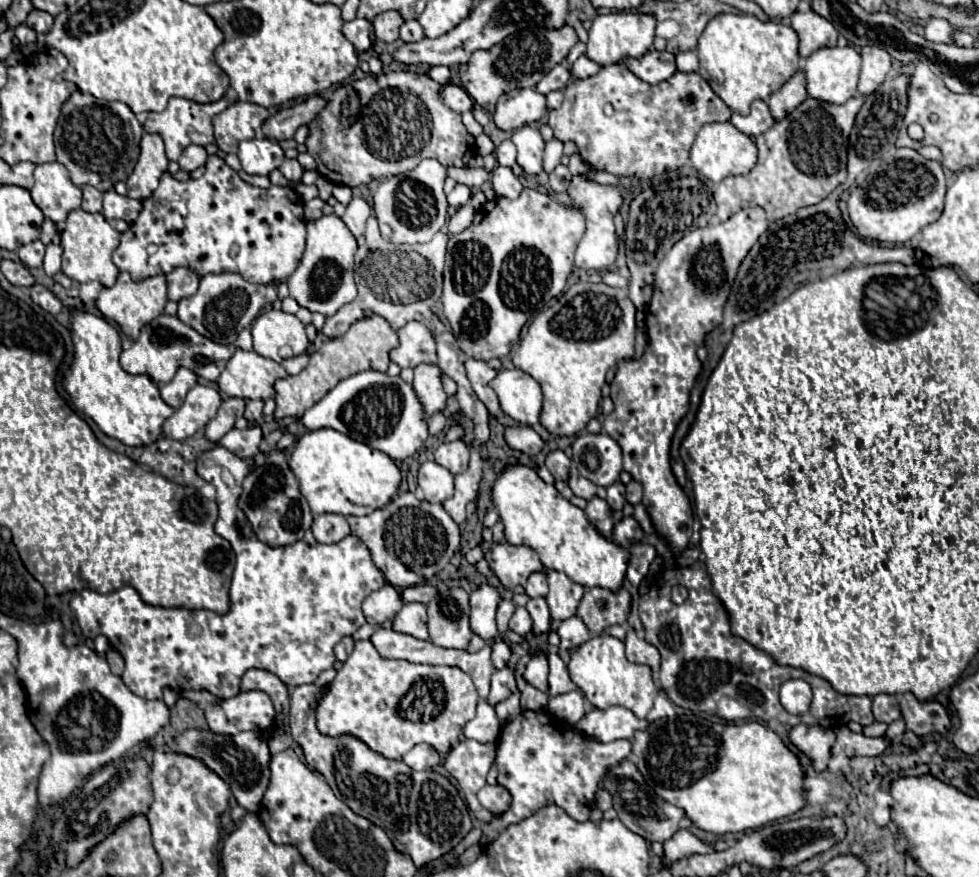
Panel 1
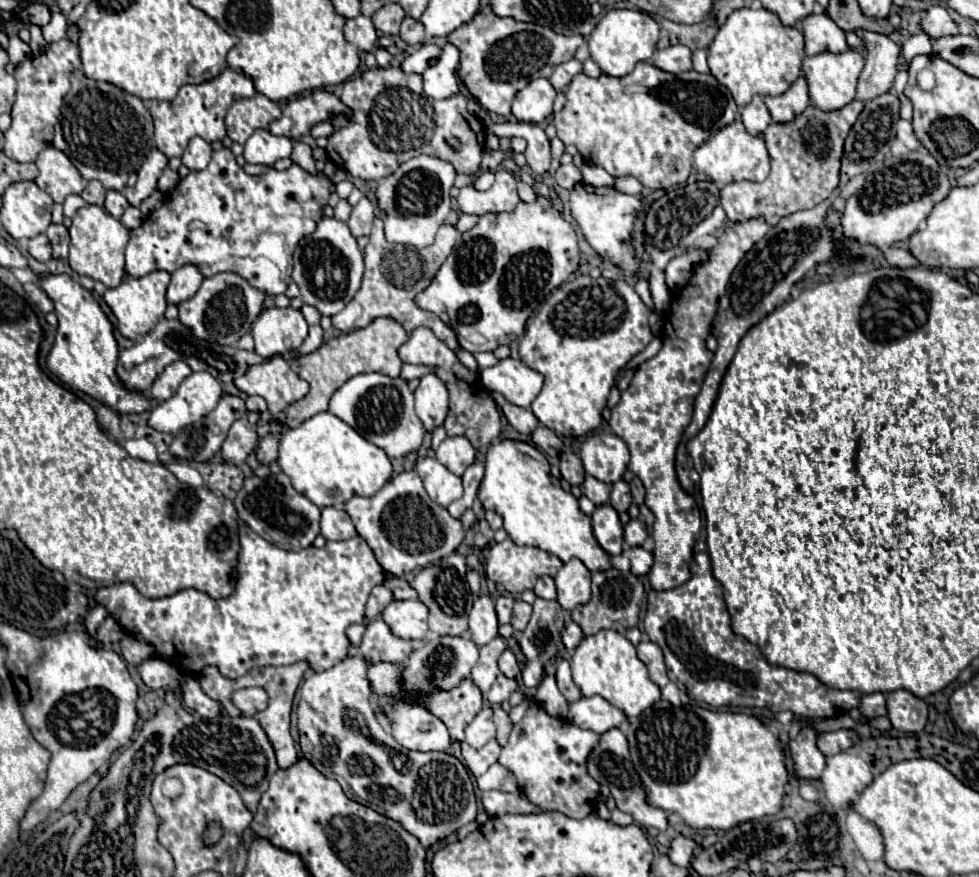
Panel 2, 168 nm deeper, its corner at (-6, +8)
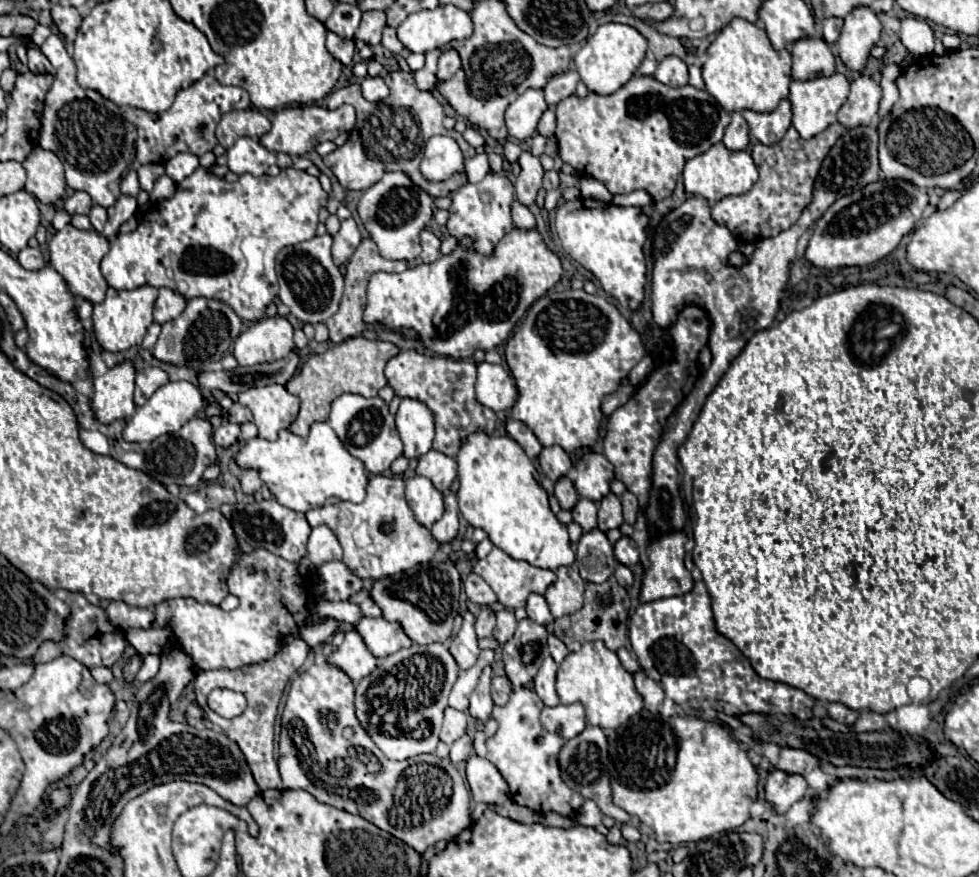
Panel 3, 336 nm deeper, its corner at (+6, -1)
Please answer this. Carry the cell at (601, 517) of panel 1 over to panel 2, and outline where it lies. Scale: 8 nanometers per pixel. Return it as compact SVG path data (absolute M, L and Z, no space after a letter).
M603 504L595 508L591 518L593 518L593 534L601 544L601 548L611 556L619 554L623 544L623 524L619 520L617 510L611 504Z

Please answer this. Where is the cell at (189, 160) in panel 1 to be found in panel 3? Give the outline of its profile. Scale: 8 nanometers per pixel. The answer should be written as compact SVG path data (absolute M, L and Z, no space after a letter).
M179 153L173 159L169 159L165 163L165 171L167 175L175 181L181 183L187 175L191 175L195 169L199 167L199 159L193 153Z

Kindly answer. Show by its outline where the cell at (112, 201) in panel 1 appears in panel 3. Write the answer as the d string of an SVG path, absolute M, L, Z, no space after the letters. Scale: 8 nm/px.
M93 205L91 211L89 211L89 219L91 219L91 225L95 227L97 233L103 231L103 225L107 221L107 209L101 207L101 205Z

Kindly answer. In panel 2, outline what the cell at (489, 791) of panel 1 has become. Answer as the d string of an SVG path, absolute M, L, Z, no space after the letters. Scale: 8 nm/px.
M493 764L479 780L479 790L503 790L503 792L519 792L515 776L503 768L501 764Z

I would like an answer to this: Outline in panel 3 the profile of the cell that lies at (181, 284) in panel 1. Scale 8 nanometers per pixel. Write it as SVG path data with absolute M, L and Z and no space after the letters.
M159 289L159 297L153 309L153 321L161 325L171 319L177 319L183 313L183 307L185 307L185 299L179 293L171 289Z

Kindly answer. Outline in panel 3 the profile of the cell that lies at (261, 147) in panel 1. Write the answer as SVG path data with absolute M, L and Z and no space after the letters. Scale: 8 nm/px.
M249 137L237 139L235 145L227 151L227 167L235 175L251 173L255 177L261 177L265 175L267 167L273 163L275 163L275 155Z

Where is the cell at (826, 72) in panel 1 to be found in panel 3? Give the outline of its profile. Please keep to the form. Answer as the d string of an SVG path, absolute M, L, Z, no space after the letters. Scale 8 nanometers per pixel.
M839 73L831 77L819 77L813 81L791 81L791 91L789 91L789 103L793 109L791 125L797 129L797 133L803 139L819 135L819 131L827 129L831 123L837 121L837 111L847 101L847 95L849 95L849 81Z

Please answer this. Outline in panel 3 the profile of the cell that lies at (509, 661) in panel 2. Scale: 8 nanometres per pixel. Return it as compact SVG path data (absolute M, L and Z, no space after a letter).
M493 677L491 683L491 697L495 705L505 705L511 695L511 683L507 677Z

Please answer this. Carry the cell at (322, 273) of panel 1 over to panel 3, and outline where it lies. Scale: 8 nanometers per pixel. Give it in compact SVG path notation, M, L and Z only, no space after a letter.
M325 233L323 237L313 237L293 247L285 247L277 255L279 299L301 323L323 323L339 309L343 295L343 275L331 259L331 241L331 235Z

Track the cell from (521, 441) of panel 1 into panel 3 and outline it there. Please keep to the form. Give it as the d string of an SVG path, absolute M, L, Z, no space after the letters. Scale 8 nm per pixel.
M559 445L545 447L545 449L541 451L541 455L539 455L539 465L541 465L543 473L545 473L551 481L559 481L559 479L565 477L565 475L569 473L569 469L573 467L569 455L567 455Z

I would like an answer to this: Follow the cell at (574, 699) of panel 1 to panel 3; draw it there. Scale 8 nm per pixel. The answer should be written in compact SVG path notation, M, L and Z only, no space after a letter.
M547 657L543 661L543 667L539 667L533 683L535 683L535 693L541 697L541 701L549 707L559 705L559 695L555 691L555 673L557 673L557 663Z

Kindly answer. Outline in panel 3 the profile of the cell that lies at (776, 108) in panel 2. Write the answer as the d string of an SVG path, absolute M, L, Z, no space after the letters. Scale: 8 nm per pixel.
M783 99L771 113L743 111L741 115L749 125L751 137L763 145L775 145L791 127L791 103L787 99Z

